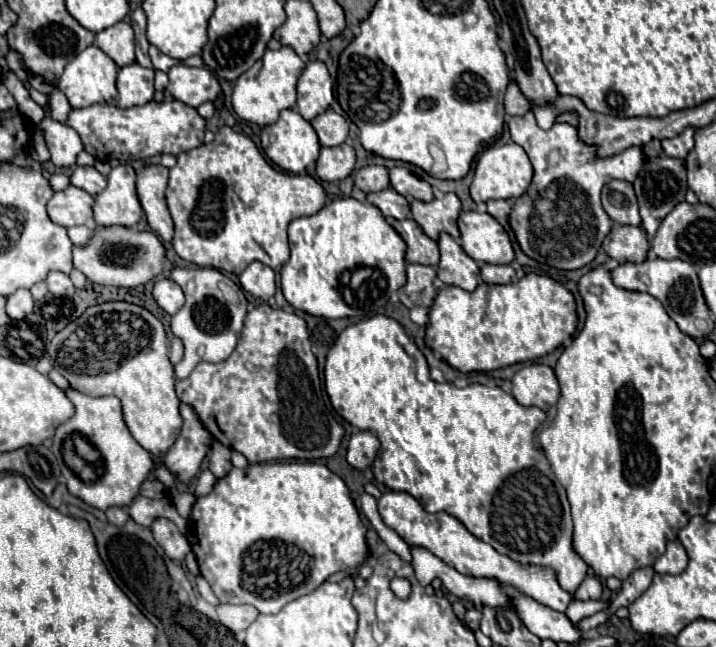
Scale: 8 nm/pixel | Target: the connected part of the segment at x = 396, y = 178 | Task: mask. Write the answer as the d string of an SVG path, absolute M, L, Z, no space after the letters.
M392 167L390 169L390 185L404 197L412 197L418 201L432 201L432 187L424 179L418 179L406 167Z

